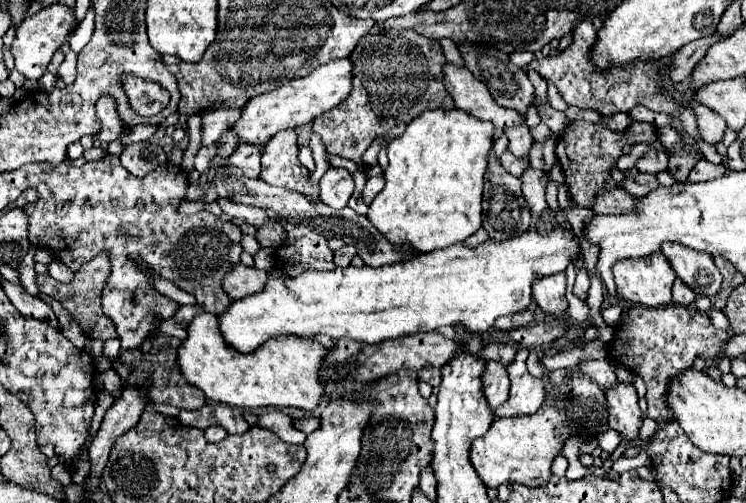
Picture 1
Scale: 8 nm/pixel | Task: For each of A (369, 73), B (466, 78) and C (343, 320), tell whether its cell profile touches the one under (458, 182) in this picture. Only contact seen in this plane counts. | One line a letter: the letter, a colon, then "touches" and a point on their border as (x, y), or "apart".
A: touches (428, 110)
B: touches (478, 118)
C: touches (440, 248)

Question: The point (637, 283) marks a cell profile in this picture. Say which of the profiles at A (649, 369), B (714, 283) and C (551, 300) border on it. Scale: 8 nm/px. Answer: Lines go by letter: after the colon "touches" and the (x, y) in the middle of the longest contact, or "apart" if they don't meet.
A: touches (650, 306)
B: touches (669, 263)
C: apart

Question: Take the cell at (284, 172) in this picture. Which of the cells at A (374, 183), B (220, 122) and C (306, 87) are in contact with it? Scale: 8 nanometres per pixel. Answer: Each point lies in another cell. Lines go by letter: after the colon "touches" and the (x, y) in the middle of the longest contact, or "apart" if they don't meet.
A: apart
B: apart
C: touches (276, 134)

